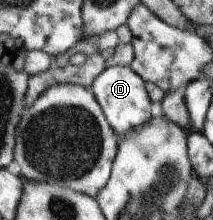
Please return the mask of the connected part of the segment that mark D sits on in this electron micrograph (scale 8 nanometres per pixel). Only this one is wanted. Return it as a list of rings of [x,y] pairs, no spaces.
[[[131,65],[107,67],[95,79],[91,88],[100,101],[109,123],[111,123],[120,138],[129,135],[129,133],[133,132],[133,129],[137,129],[137,127],[151,121],[153,100],[152,97],[149,97],[148,82]]]

